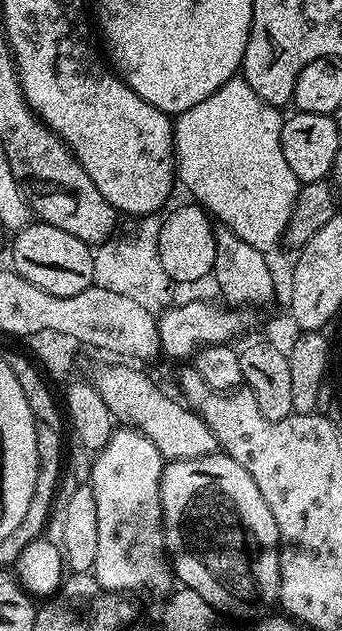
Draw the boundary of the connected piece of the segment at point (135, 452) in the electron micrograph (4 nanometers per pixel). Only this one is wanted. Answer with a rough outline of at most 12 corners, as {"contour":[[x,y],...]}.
{"contour":[[117,428],[94,455],[104,590],[166,595],[165,460]]}

